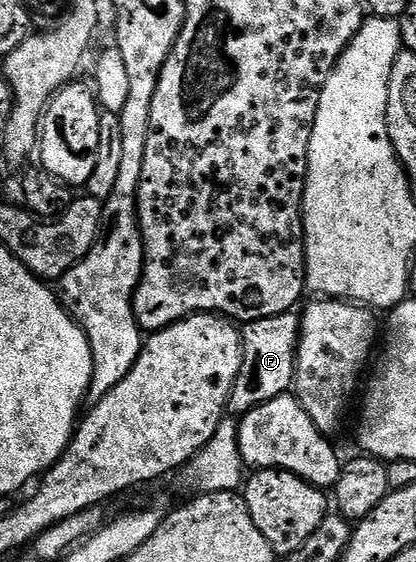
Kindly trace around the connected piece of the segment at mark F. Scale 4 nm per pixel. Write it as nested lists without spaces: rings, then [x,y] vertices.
[[[293,311],[274,315],[270,319],[250,321],[243,326],[244,358],[230,402],[233,414],[249,413],[270,399],[285,396],[293,388],[296,379],[296,349],[300,345],[300,319],[301,314]]]

